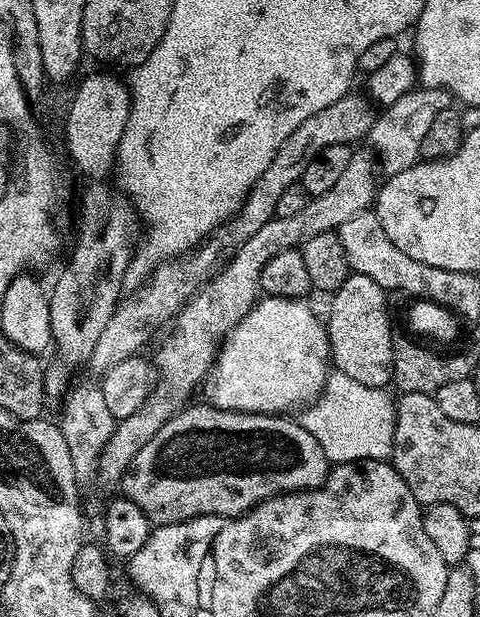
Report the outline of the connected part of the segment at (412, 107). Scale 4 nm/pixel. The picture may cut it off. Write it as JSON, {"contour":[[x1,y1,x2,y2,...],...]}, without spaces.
{"contour":[[427,86,412,89,392,104,387,105,375,117,368,135,368,142,379,158,378,166,383,175,387,177,419,161,422,141,433,123,438,112,453,105,454,98,444,89,433,89]]}

